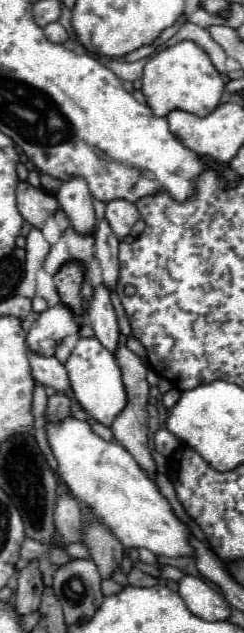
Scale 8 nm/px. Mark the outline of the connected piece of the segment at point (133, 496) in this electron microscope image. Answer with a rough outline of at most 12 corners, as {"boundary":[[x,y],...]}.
{"boundary":[[46,423],[58,475],[130,547],[194,557],[190,529],[116,441]]}

